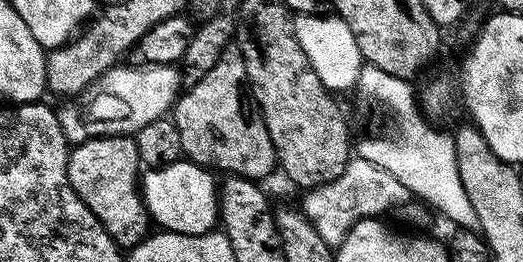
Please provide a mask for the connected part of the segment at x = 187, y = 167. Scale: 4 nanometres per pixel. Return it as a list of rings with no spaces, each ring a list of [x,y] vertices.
[[[180,159],[164,169],[147,169],[141,177],[143,201],[147,204],[150,220],[168,233],[201,235],[210,233],[219,221],[219,191],[212,170]]]

